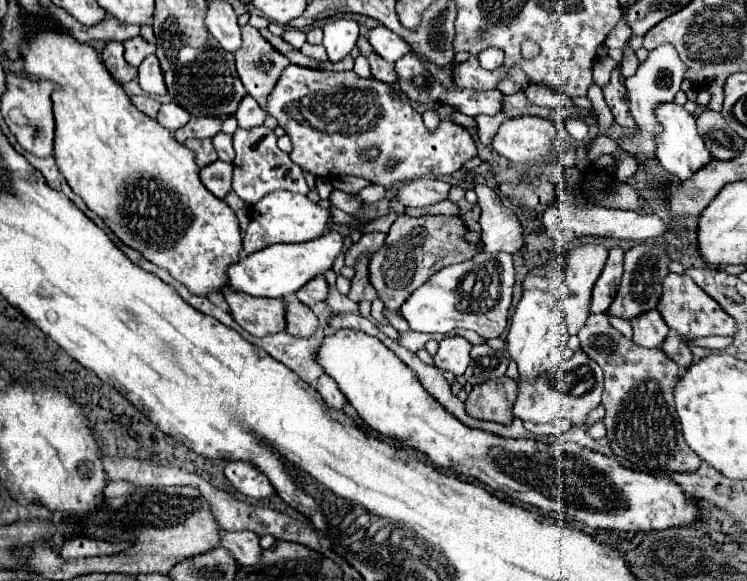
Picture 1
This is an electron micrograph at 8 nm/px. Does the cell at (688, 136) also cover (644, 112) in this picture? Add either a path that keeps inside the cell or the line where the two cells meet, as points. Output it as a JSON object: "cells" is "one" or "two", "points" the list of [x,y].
{"cells":"two","points":[[655,157],[654,137],[659,132],[661,132],[661,127],[658,125],[657,119],[654,115],[655,106],[658,106],[660,103],[674,102]]}

